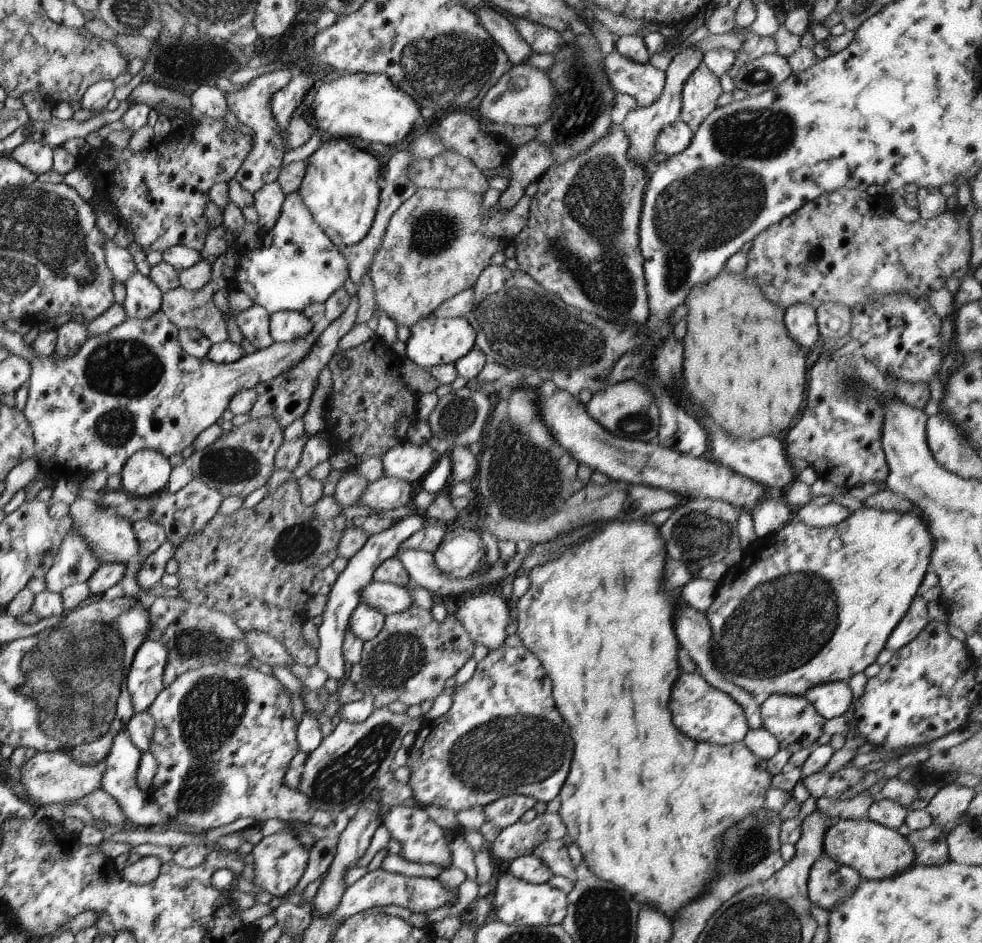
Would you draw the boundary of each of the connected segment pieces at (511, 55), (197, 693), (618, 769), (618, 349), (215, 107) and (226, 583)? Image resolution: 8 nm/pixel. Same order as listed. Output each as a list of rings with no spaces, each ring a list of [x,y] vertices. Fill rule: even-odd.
[[[488,4],[475,8],[472,13],[507,55],[512,66],[523,64],[531,56],[532,48],[529,48],[527,42],[523,42],[523,38],[517,34],[517,28],[505,16],[494,12],[494,8]]]
[[[230,662],[204,664],[201,668],[187,670],[187,672],[177,676],[169,686],[162,687],[155,700],[147,707],[147,714],[154,720],[154,731],[151,734],[148,751],[151,752],[157,763],[155,776],[152,778],[147,793],[156,807],[159,808],[161,816],[165,816],[169,820],[177,822],[177,824],[191,826],[196,833],[203,833],[217,828],[217,826],[229,824],[237,818],[253,818],[256,826],[267,819],[273,818],[283,822],[306,822],[312,825],[317,824],[318,828],[327,828],[331,831],[335,817],[333,812],[312,810],[305,807],[305,798],[300,796],[298,791],[285,786],[283,776],[289,768],[291,758],[298,752],[296,741],[297,722],[291,716],[291,700],[289,700],[287,690],[272,674],[259,672],[249,664],[243,666],[233,666]]]
[[[643,518],[629,520],[629,522],[627,520],[607,522],[599,526],[589,538],[571,546],[569,550],[565,550],[551,562],[533,566],[525,574],[529,578],[527,592],[513,600],[511,607],[516,619],[515,632],[521,640],[522,647],[535,654],[541,668],[549,676],[551,686],[553,686],[555,708],[561,714],[561,718],[567,722],[573,744],[575,744],[575,754],[571,760],[567,780],[563,788],[559,790],[560,807],[557,811],[557,816],[563,823],[567,836],[581,852],[582,861],[591,874],[614,884],[617,888],[627,890],[635,898],[635,904],[643,906],[643,902],[647,902],[653,908],[661,910],[665,918],[671,916],[672,921],[675,910],[687,904],[687,900],[691,900],[693,894],[697,896],[703,890],[703,884],[713,874],[713,868],[717,864],[717,856],[721,850],[721,832],[725,832],[725,828],[731,828],[735,822],[743,820],[745,816],[755,814],[761,808],[765,808],[765,793],[769,790],[772,776],[765,770],[766,760],[751,754],[742,741],[724,746],[699,742],[699,746],[695,746],[695,742],[687,740],[671,724],[667,702],[669,702],[671,686],[679,674],[677,638],[673,634],[673,612],[677,604],[677,594],[663,590],[663,564],[665,564],[665,550],[663,550],[663,542],[661,542],[657,526],[653,526],[649,520],[643,520]]]
[[[487,265],[476,278],[473,288],[473,306],[467,311],[464,319],[475,330],[474,345],[484,354],[489,362],[497,362],[507,369],[519,370],[519,366],[529,368],[533,376],[539,376],[541,380],[555,382],[557,389],[567,391],[576,399],[581,390],[599,392],[606,384],[606,377],[613,369],[613,365],[625,354],[627,350],[634,350],[639,344],[646,343],[646,337],[640,335],[639,324],[617,324],[607,322],[583,310],[577,310],[567,306],[559,296],[553,292],[547,292],[541,288],[525,272],[517,269],[509,270],[503,265]]]
[[[200,85],[190,96],[191,117],[222,118],[227,112],[225,94],[215,86]]]
[[[287,480],[275,492],[269,492],[253,508],[239,507],[231,515],[215,516],[197,534],[189,534],[176,548],[176,576],[179,598],[193,605],[216,609],[234,620],[240,630],[264,632],[278,640],[297,665],[316,664],[316,650],[303,642],[301,625],[307,620],[303,604],[315,574],[327,568],[335,557],[337,543],[349,523],[342,514],[343,507],[333,496],[321,496],[315,504],[307,506],[299,498],[297,481]]]

